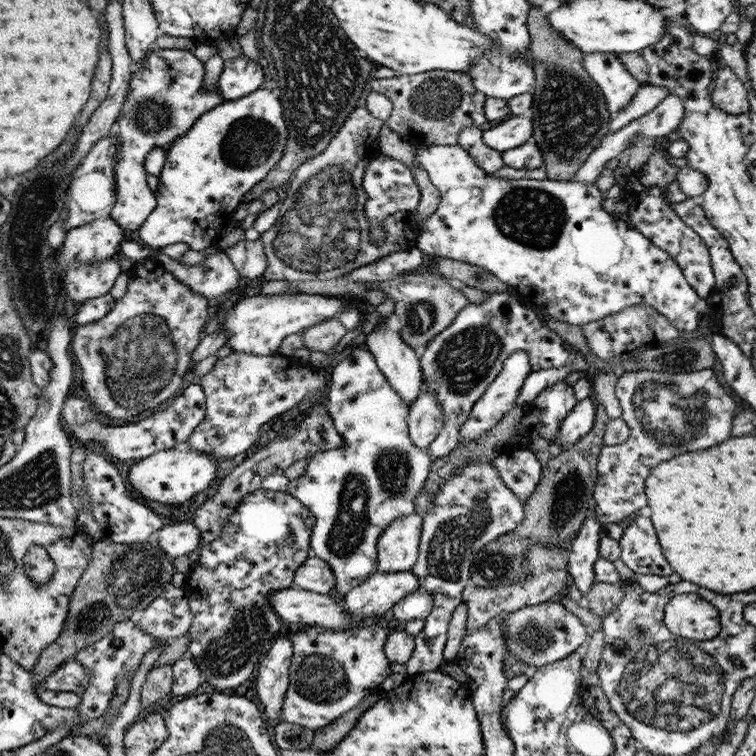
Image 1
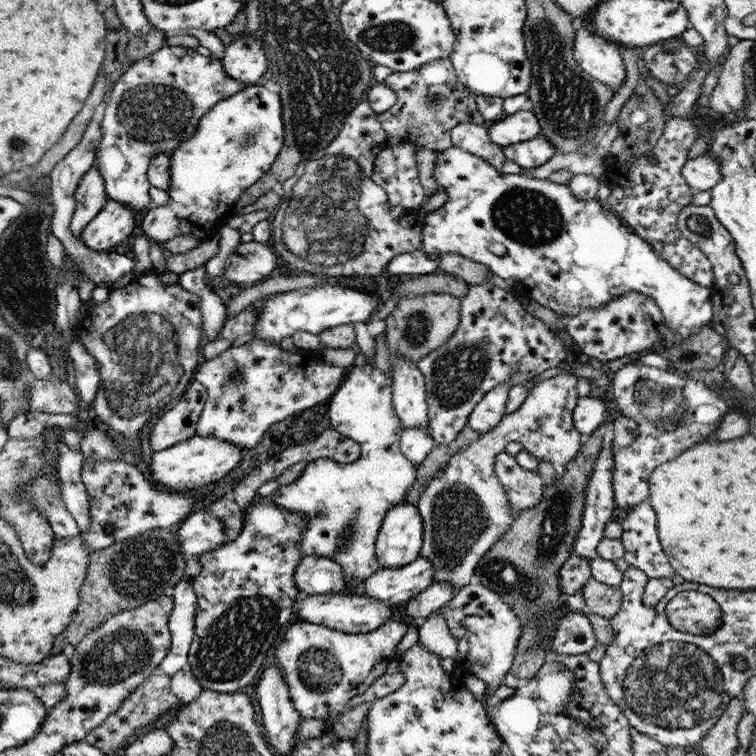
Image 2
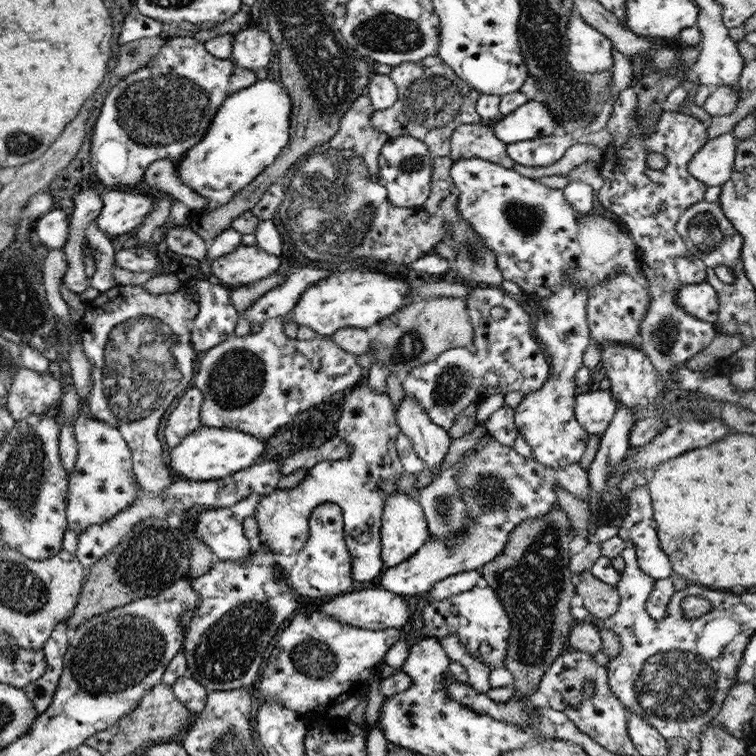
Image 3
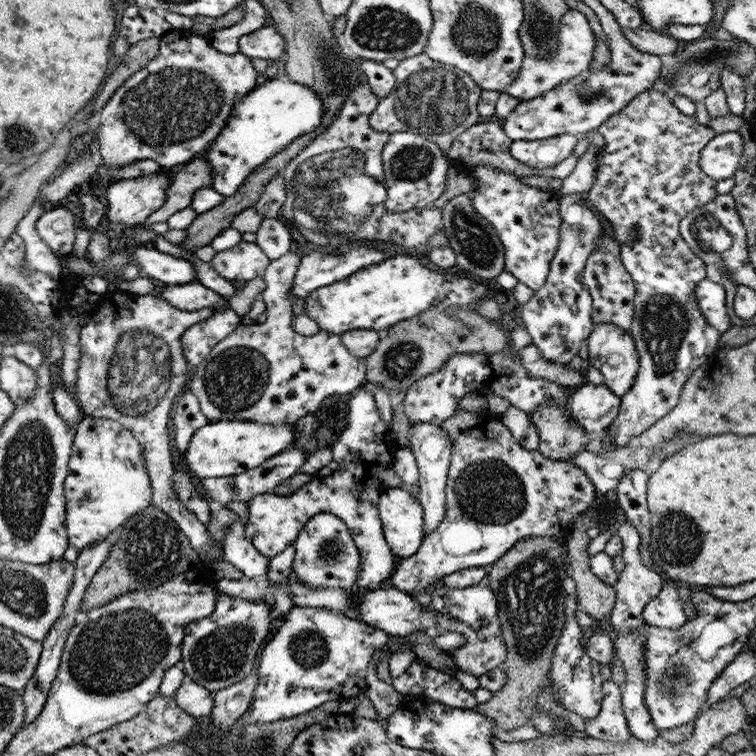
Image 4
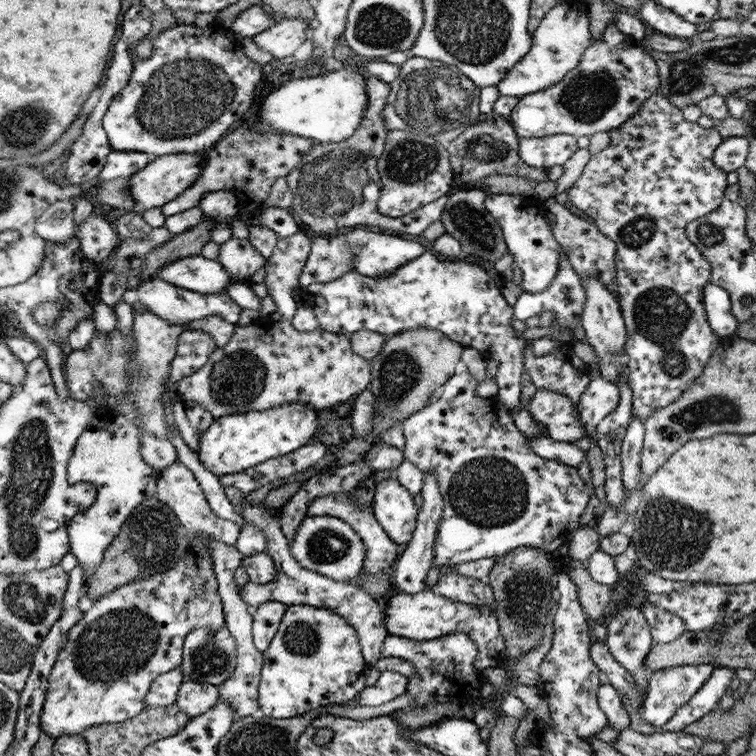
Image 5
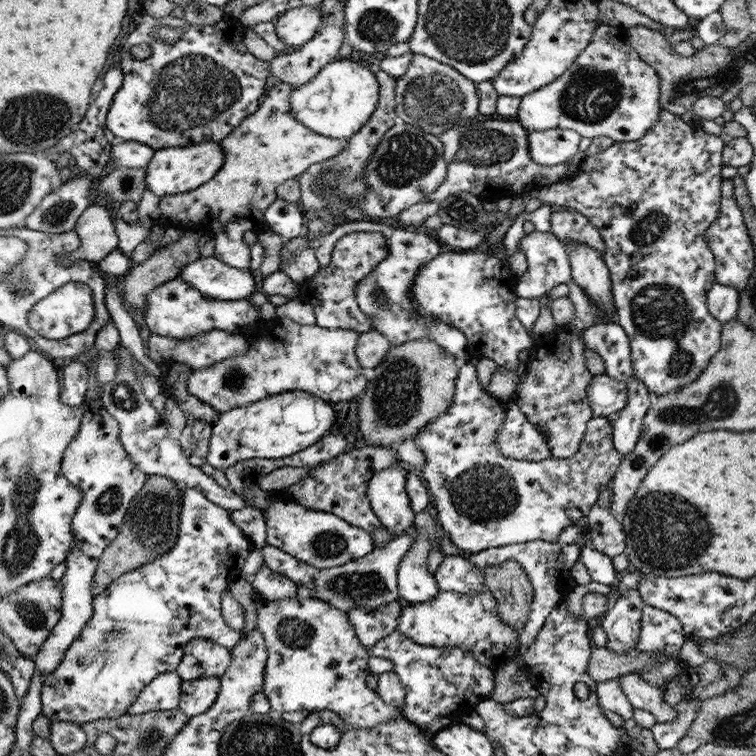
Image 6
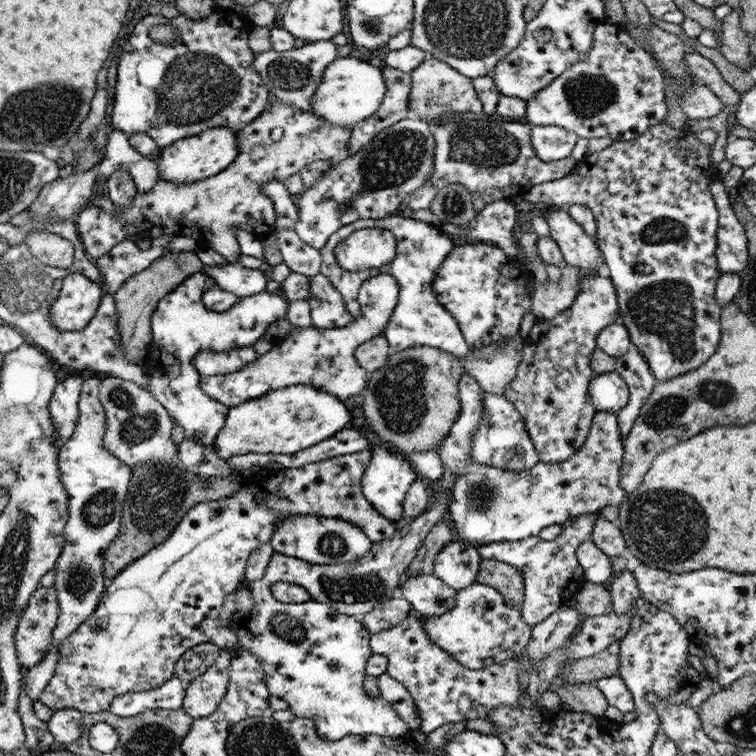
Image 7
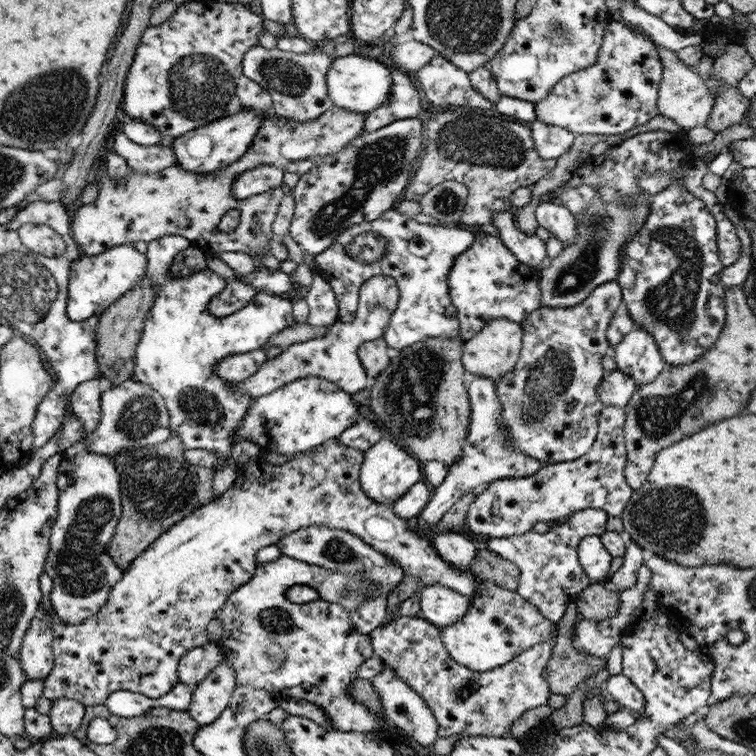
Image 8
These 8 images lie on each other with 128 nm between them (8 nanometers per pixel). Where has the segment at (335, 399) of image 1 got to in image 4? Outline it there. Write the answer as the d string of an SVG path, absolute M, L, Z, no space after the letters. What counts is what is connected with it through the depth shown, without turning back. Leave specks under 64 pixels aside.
M360 388L350 399L348 408L348 426L338 443L330 447L332 462L289 495L272 492L253 496L247 503L249 523L244 525L244 534L256 550L271 558L295 542L310 518L319 512L331 512L345 522L355 546L361 552L356 588L374 590L387 584L399 561L386 542L378 510L378 501L385 489L381 472L392 466L394 453L399 447L391 438L390 429L382 420L370 391Z

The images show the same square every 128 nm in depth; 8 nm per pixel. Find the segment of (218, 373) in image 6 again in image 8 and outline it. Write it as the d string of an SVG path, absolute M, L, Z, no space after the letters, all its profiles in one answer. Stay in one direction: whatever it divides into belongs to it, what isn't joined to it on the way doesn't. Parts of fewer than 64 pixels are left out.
M376 275L368 279L359 288L359 301L354 320L350 323L342 323L338 320L329 327L330 330L324 336L288 346L277 357L266 360L252 378L246 378L246 382L238 384L228 381L229 388L233 388L233 392L241 392L244 396L250 395L255 398L270 395L272 391L296 380L318 377L338 385L351 395L364 390L371 381L358 359L357 352L362 344L377 340L384 335L386 326L397 308L398 300L399 288L394 279L386 275Z

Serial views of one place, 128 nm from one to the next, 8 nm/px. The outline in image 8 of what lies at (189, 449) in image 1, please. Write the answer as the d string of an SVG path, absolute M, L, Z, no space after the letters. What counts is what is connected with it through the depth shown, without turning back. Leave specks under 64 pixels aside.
M307 377L286 384L276 391L272 391L270 395L255 397L248 415L245 416L244 422L237 432L237 441L242 441L242 439L254 441L256 445L262 447L264 454L276 452L290 460L298 453L310 452L315 447L320 447L326 440L336 439L361 418L358 407L354 405L349 392L344 392L338 385L326 379Z

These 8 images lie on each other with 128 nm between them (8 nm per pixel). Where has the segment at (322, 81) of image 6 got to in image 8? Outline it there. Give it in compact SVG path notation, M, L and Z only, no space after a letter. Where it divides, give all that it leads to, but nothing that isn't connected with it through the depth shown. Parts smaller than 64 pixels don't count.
M347 55L333 59L327 70L328 97L333 107L350 112L372 112L388 99L392 88L391 71L379 59L362 55Z

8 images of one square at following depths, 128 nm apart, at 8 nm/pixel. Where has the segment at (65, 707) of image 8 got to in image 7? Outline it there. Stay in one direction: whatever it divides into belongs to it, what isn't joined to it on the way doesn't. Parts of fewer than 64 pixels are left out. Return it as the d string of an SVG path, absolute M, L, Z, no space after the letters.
M76 708L54 710L47 722L57 745L74 743L84 734L84 714Z

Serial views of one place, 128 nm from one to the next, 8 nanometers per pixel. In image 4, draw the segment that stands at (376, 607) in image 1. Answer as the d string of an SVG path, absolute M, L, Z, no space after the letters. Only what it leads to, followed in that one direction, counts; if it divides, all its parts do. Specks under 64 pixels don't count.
M489 409L470 412L457 411L442 424L446 436L452 444L451 461L445 490L447 509L442 522L427 534L421 547L409 557L399 559L387 585L402 592L418 593L422 589L432 589L442 577L474 566L489 566L500 560L519 540L549 536L566 541L574 515L584 513L595 499L595 486L583 468L570 461L550 460L540 451L524 449L512 437L509 428L500 421L500 414Z

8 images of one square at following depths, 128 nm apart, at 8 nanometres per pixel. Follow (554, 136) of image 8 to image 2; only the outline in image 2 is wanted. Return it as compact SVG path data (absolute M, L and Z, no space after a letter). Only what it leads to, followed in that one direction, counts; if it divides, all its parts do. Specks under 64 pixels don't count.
M542 136L503 147L503 151L508 160L527 170L542 166L558 153Z

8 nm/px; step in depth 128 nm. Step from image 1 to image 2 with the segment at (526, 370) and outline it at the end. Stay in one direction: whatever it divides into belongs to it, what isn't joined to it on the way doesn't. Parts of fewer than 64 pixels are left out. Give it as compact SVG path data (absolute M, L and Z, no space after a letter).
M498 384L487 392L470 413L467 425L480 434L492 429L504 418L512 384Z

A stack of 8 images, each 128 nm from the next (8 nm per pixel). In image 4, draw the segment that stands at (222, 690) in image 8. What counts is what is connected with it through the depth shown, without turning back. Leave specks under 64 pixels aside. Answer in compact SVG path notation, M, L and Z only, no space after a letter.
M190 679L178 687L174 697L180 707L192 716L208 716L215 706L213 692Z

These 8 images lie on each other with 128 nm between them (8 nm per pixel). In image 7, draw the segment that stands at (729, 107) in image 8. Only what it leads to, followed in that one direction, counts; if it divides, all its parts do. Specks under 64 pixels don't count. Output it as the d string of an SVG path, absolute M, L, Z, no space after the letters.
M696 52L686 53L684 58L687 68L695 74L700 82L710 87L710 90L720 98L720 102L726 106L741 102L742 95L724 81L712 61Z

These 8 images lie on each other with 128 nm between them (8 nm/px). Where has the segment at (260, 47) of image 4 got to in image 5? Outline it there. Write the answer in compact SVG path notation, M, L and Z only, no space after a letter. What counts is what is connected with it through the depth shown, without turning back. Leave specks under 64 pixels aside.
M299 18L275 19L275 23L252 37L258 46L269 52L273 58L292 57L296 49L307 38L307 22Z

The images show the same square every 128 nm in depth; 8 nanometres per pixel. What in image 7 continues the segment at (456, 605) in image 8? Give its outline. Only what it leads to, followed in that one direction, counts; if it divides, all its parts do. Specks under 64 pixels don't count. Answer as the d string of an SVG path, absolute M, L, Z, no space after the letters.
M434 574L410 576L401 588L401 596L410 602L413 614L419 617L435 617L448 612L455 605L457 592Z

